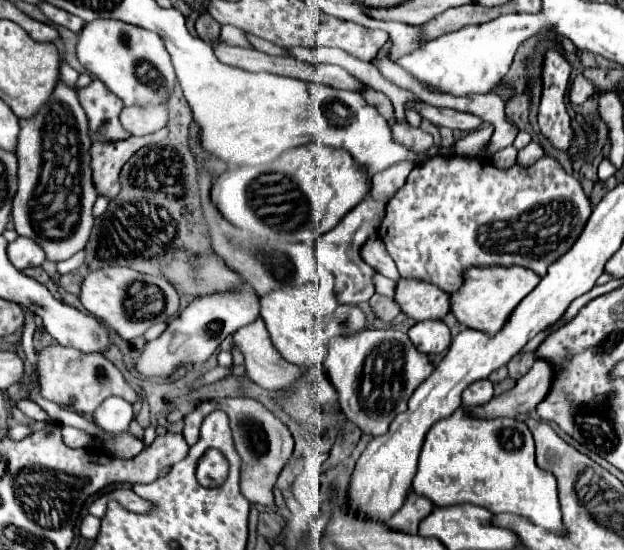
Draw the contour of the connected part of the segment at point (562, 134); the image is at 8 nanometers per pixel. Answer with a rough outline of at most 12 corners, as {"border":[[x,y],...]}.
{"border":[[554,48],[542,62],[540,134],[566,152],[576,140],[566,110],[572,64]]}

